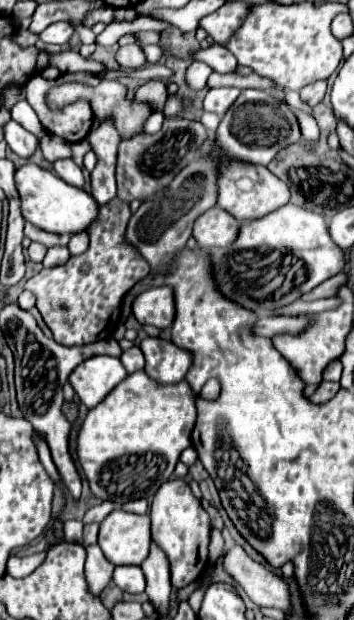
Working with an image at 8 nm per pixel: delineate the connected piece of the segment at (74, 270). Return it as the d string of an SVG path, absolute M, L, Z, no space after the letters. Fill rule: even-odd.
M114 199L106 205L100 205L98 219L88 229L88 235L90 235L88 251L78 257L70 257L68 263L64 263L60 267L42 269L38 275L34 275L32 279L26 281L24 287L36 295L36 307L38 307L44 323L50 327L54 339L60 345L70 347L70 345L86 345L86 343L98 341L104 327L108 327L110 321L114 321L114 317L116 319L120 317L120 301L128 293L128 289L132 289L132 285L136 285L142 277L146 277L150 273L148 261L144 261L144 257L140 257L140 251L132 243L126 241L126 227L128 227L130 217L132 217L130 207L124 201Z

